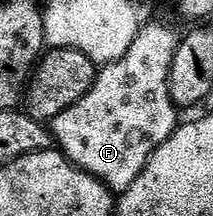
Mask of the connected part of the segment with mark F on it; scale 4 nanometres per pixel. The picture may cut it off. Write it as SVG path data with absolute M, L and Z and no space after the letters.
M161 22L142 25L141 31L135 36L135 44L131 44L127 50L127 56L100 67L90 91L51 121L51 138L56 149L80 170L98 178L114 195L124 194L127 188L131 188L131 184L135 184L135 180L139 180L139 172L147 168L153 153L178 128L179 107L171 100L169 77L181 40L180 33L176 34L171 27Z

